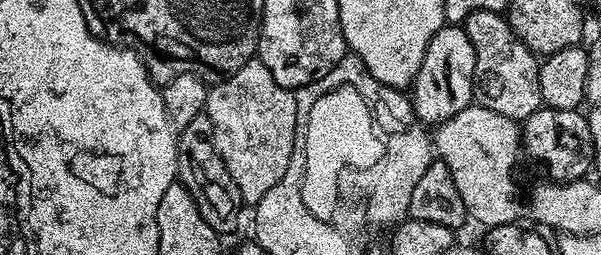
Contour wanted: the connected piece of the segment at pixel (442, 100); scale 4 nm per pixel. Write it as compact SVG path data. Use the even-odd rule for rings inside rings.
M445 24L434 35L434 39L430 39L426 55L422 55L422 67L418 67L418 75L410 86L410 100L416 118L425 126L435 127L473 104L473 75L474 47L466 31L459 25Z

